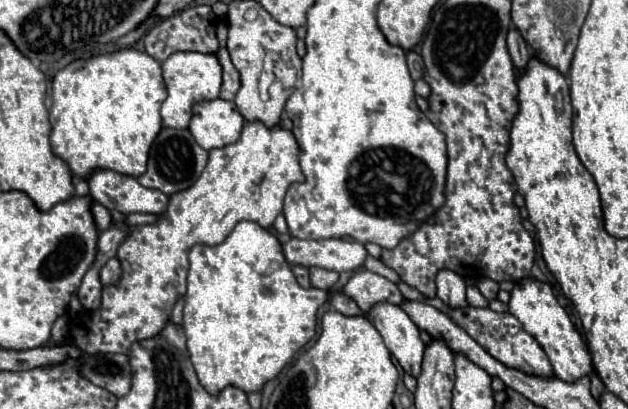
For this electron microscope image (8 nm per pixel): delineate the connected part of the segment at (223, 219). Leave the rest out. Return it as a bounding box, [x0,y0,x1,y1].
[44,121,302,355]

